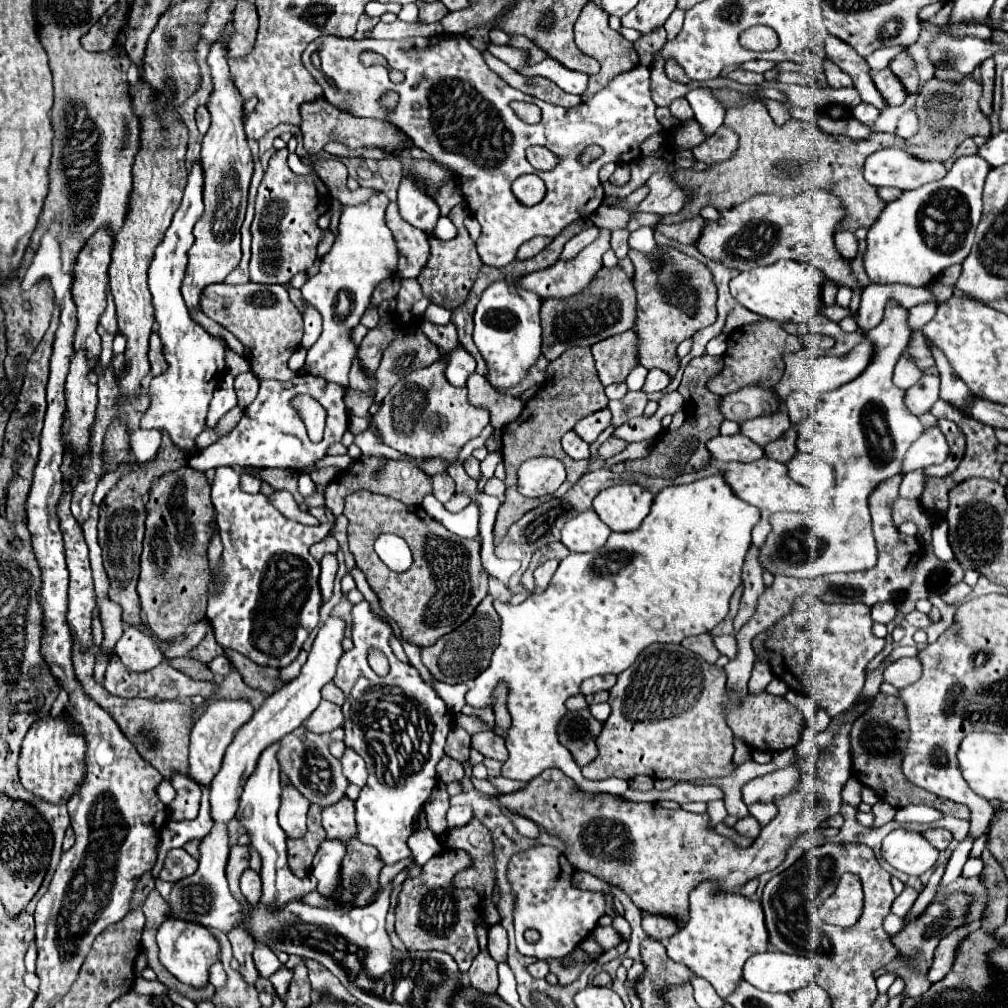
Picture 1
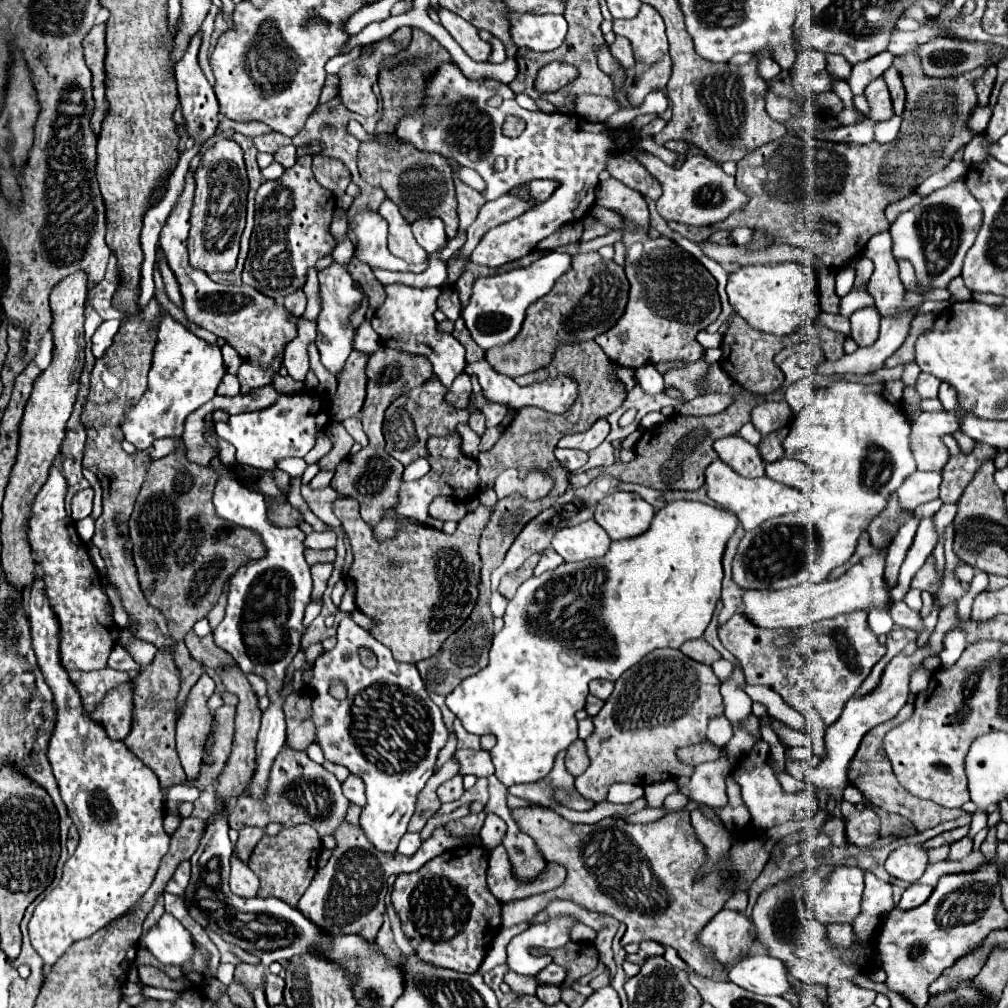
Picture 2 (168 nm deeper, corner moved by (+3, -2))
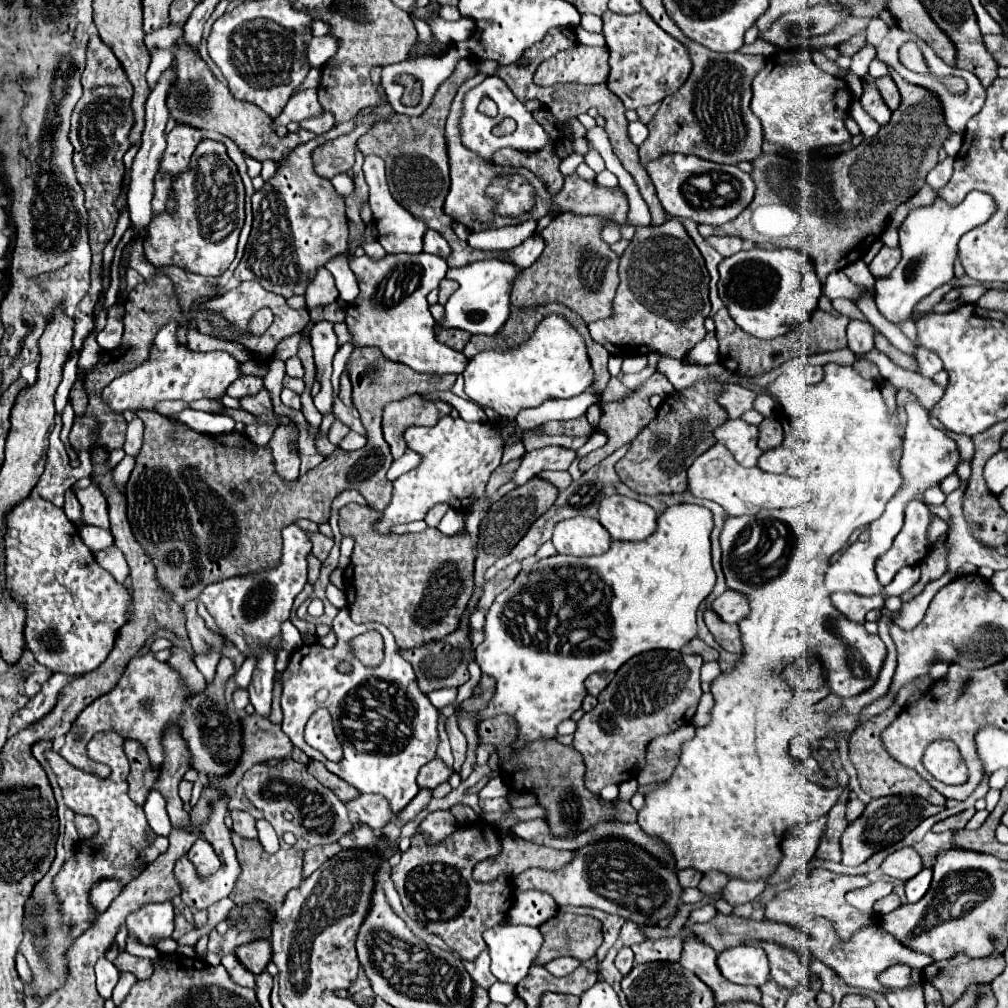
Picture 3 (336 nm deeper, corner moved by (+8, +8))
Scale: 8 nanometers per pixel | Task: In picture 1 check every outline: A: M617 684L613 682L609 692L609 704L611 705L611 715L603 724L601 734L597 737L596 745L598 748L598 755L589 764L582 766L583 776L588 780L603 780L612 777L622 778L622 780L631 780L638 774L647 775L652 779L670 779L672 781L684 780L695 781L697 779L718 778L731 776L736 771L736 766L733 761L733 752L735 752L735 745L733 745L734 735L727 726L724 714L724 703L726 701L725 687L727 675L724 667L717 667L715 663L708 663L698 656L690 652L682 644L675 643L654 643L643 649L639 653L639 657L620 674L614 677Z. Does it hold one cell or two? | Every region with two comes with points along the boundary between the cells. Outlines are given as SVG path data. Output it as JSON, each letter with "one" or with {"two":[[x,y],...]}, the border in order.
{"A":"one"}

